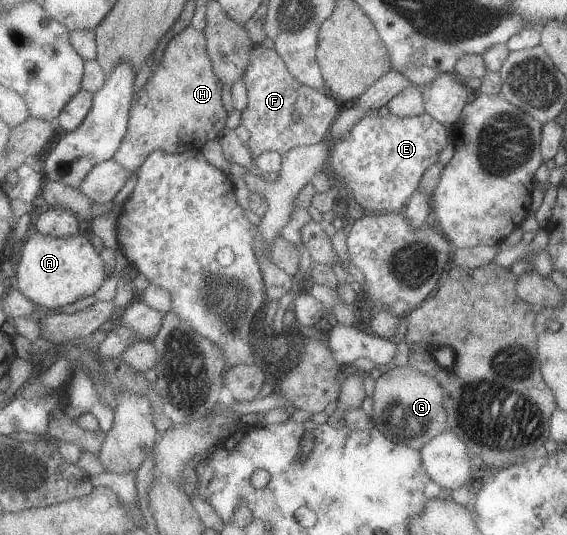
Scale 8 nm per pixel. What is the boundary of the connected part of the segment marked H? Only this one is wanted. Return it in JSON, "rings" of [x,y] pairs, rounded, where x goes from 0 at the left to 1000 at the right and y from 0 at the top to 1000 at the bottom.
{"rings":[[[333,47],[296,79],[279,129],[249,166],[243,189],[233,194],[228,247],[201,297],[217,314],[242,320],[273,280],[295,280],[302,288],[312,288],[337,277],[354,280],[369,262],[386,262],[390,247],[400,236],[404,213],[395,191],[393,163],[392,148],[377,129],[363,62]]]}

